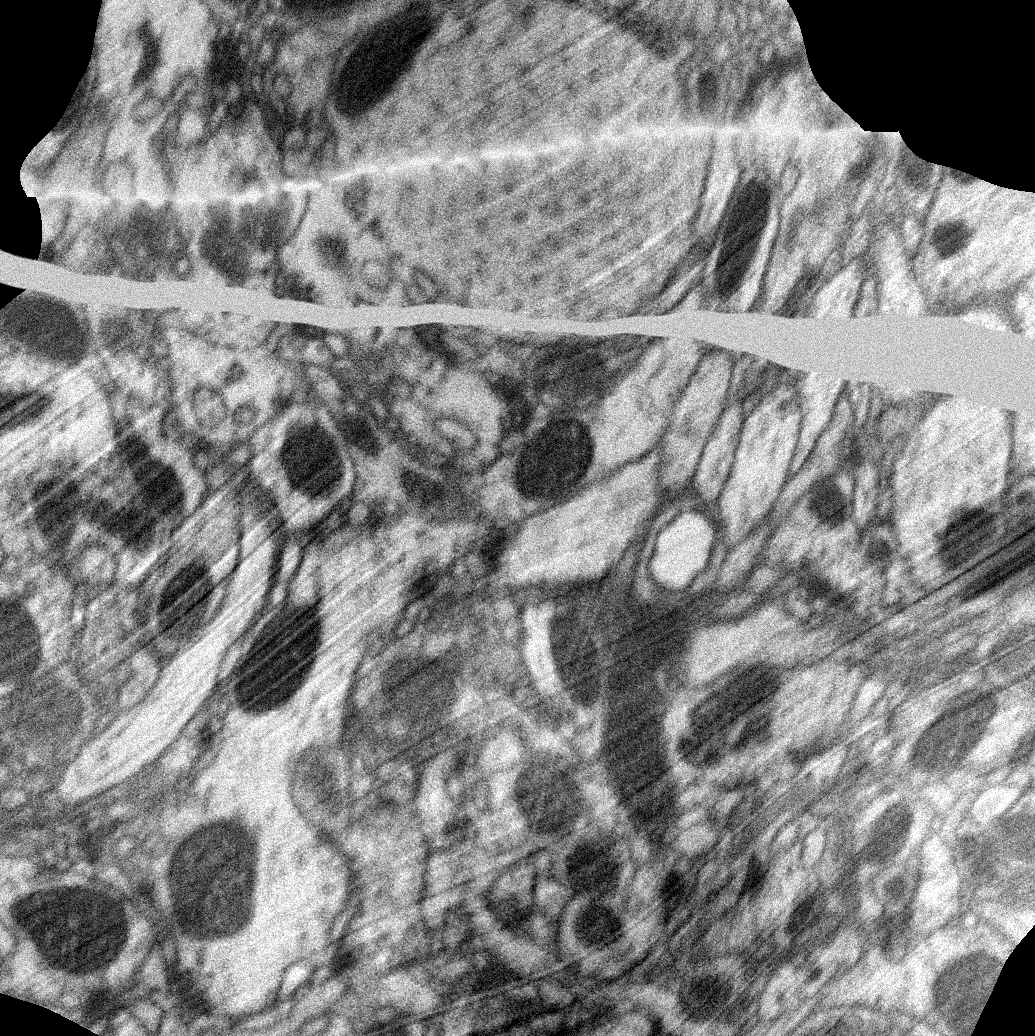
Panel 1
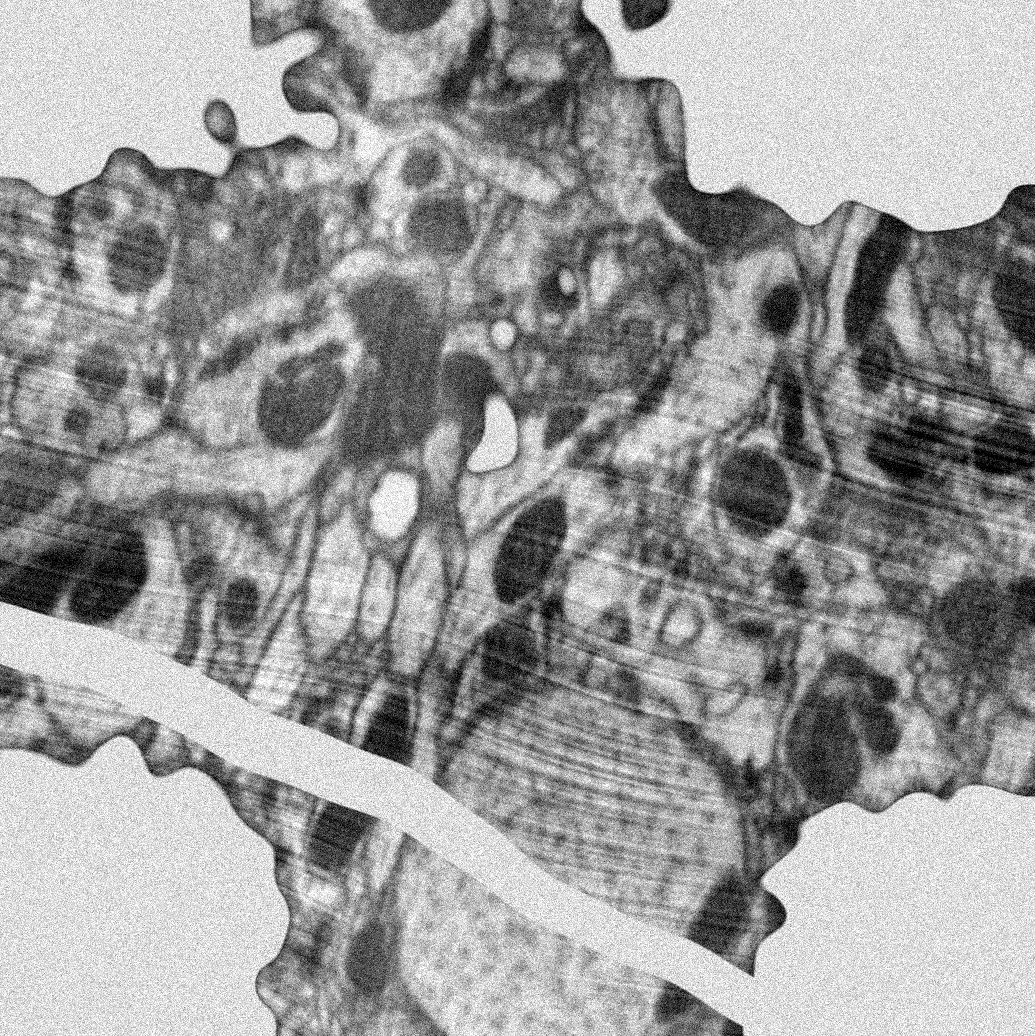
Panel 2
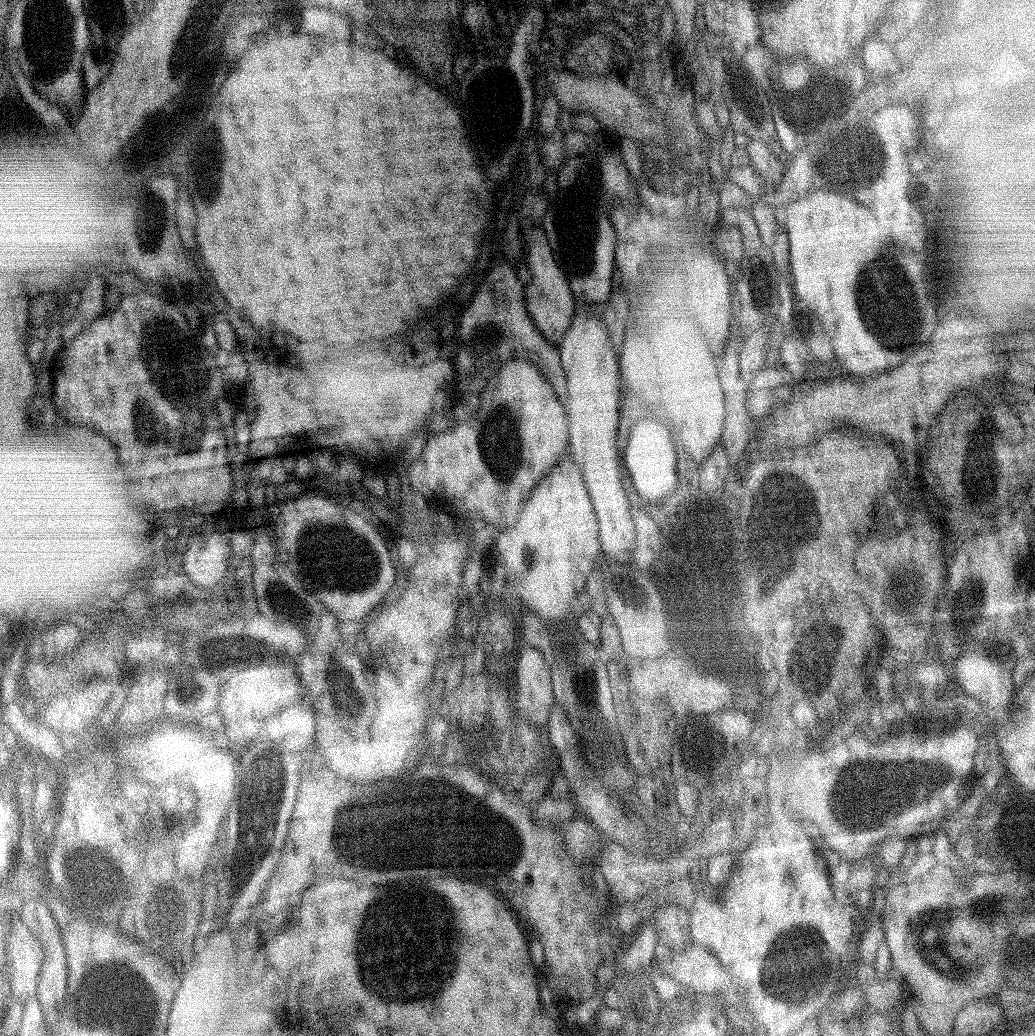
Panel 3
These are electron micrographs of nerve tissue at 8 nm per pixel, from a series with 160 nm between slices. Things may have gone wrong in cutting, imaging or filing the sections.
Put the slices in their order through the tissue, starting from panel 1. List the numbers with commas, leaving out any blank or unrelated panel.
1, 2, 3

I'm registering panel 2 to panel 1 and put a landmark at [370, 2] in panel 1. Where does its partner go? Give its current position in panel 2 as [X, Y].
[711, 1023]

